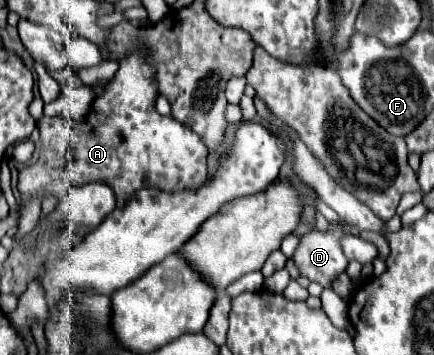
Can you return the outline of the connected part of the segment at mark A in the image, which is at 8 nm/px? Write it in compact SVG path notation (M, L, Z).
M140 44L134 52L124 56L124 62L120 62L114 80L110 80L104 94L92 102L90 112L82 124L72 124L62 116L42 116L38 120L42 144L52 146L54 150L64 144L66 152L74 156L74 162L62 170L54 170L52 164L32 164L24 168L18 182L18 190L24 202L18 206L18 210L24 208L26 200L34 192L42 196L54 194L64 198L72 186L80 186L92 180L104 180L112 184L118 206L124 206L126 200L140 188L178 192L184 188L198 188L208 178L208 148L204 146L202 138L184 124L156 112L156 70L148 66L146 52L148 48Z

